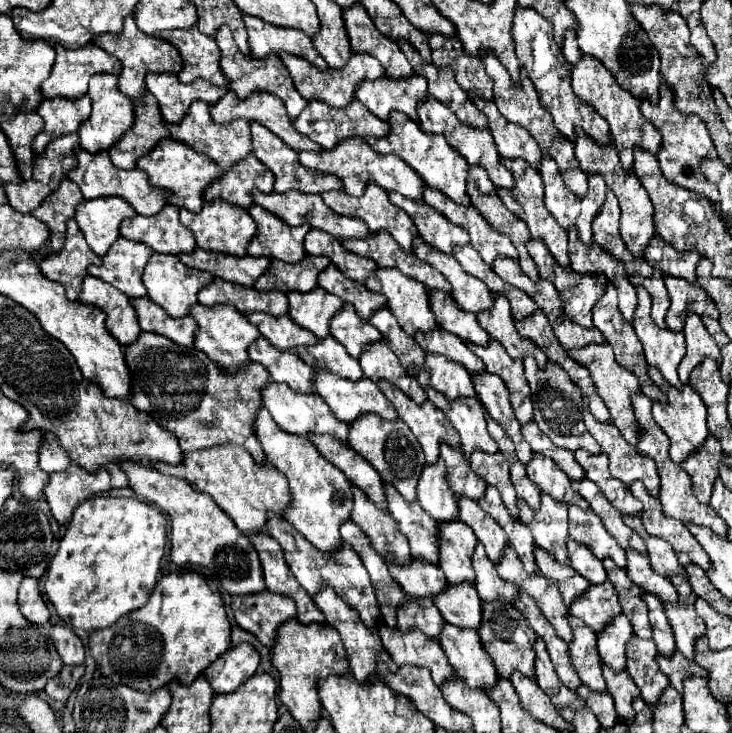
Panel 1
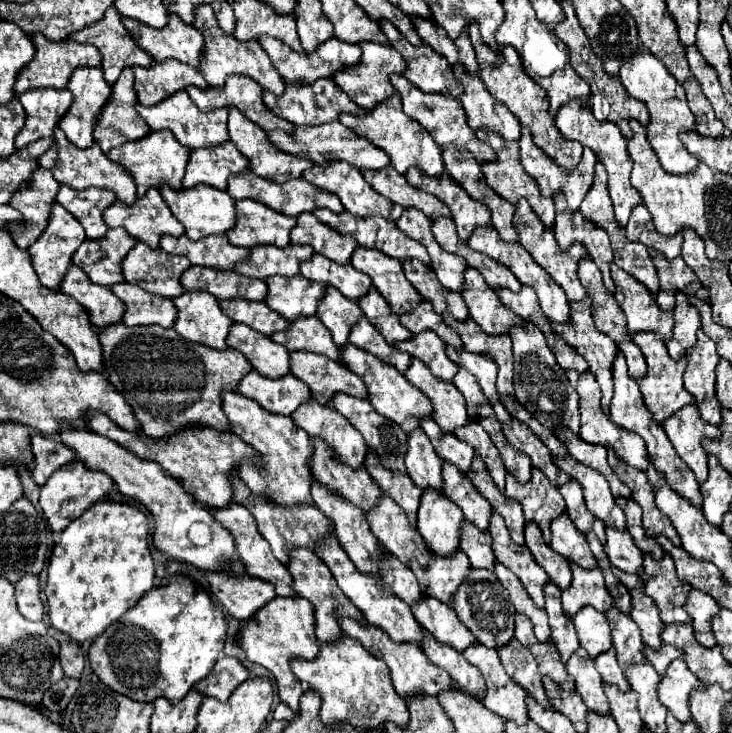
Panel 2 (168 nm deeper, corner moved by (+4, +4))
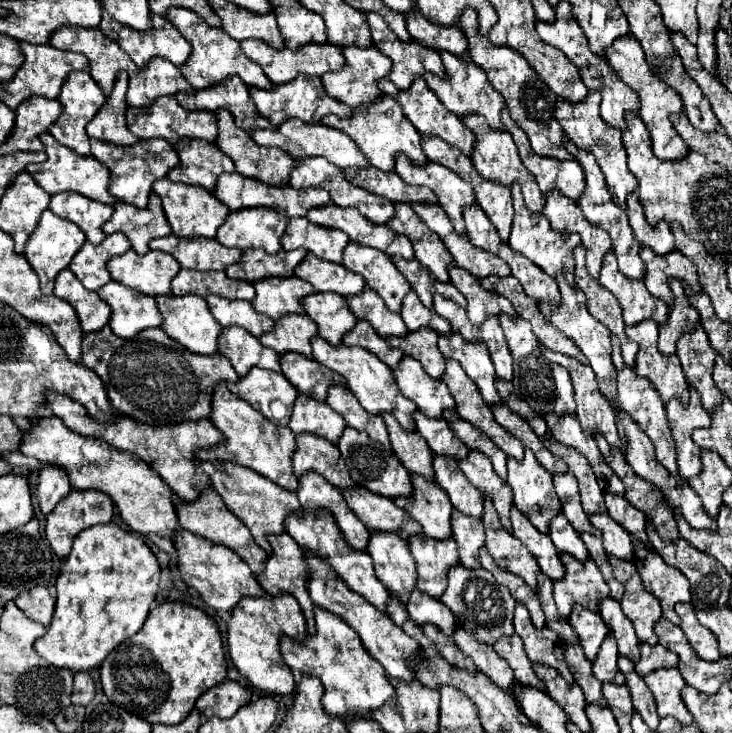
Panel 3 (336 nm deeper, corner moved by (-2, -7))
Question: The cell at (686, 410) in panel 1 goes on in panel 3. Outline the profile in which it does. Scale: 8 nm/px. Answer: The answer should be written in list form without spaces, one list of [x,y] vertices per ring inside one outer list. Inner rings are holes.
[[[644,320],[642,324],[626,326],[626,336],[640,346],[636,354],[636,374],[648,378],[664,402],[678,396],[686,406],[690,394],[682,364],[676,354],[662,356],[658,352],[658,324],[654,324],[654,320]]]

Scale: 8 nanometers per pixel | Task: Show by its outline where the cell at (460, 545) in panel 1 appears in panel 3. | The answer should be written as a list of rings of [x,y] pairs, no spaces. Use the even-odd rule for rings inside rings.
[[[412,476],[414,480],[414,496],[410,500],[394,500],[398,508],[404,508],[410,512],[410,516],[422,526],[424,536],[444,540],[452,536],[452,524],[450,524],[450,514],[452,514],[452,504],[438,488],[438,484],[430,484],[430,480],[422,480],[422,476]]]

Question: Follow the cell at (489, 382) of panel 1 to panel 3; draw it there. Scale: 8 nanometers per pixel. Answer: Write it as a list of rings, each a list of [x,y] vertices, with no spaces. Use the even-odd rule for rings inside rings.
[[[452,330],[448,336],[442,336],[442,334],[438,336],[438,350],[444,354],[444,358],[454,358],[462,364],[470,380],[478,386],[486,404],[492,406],[500,402],[500,396],[496,390],[496,372],[488,356],[486,344],[478,340],[468,342],[462,336],[458,336],[458,332]]]

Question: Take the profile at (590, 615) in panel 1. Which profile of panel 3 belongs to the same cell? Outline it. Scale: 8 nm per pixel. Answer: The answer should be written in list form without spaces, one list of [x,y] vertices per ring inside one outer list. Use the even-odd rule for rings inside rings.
[[[560,554],[560,560],[566,568],[566,574],[560,580],[554,580],[554,600],[560,616],[568,618],[574,604],[580,604],[590,610],[598,610],[598,602],[610,596],[602,574],[592,558],[580,562],[574,556]]]

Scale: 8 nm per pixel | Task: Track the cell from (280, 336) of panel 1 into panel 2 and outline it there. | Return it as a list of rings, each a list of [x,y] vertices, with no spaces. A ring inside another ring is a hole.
[[[232,299],[232,301],[220,301],[220,307],[232,321],[244,323],[244,325],[248,325],[264,335],[284,331],[290,325],[288,319],[284,319],[284,317],[280,317],[280,313],[268,309],[266,303]]]

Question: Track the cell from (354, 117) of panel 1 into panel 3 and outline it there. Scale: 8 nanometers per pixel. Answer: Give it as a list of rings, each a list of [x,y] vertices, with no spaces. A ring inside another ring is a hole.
[[[296,76],[294,80],[290,80],[290,84],[274,84],[272,90],[250,88],[250,96],[252,96],[256,108],[260,108],[260,114],[264,118],[268,118],[274,126],[282,124],[288,118],[300,118],[302,122],[320,122],[328,114],[336,114],[338,118],[346,118],[352,112],[350,108],[346,108],[346,104],[326,96],[320,80],[314,80],[314,76]]]

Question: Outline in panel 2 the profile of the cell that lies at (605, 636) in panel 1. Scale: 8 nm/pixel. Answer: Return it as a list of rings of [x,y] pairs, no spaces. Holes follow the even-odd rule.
[[[584,607],[572,617],[572,621],[576,625],[580,645],[588,651],[588,655],[592,659],[612,647],[610,625],[608,625],[608,619],[604,613],[596,611],[592,607]]]

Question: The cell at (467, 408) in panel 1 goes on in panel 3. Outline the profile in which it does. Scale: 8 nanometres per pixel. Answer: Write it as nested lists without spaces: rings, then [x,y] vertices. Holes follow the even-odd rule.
[[[402,356],[400,364],[392,370],[392,376],[402,396],[418,404],[418,410],[422,410],[426,416],[442,418],[442,412],[446,408],[454,410],[456,404],[446,384],[442,384],[442,380],[434,380],[432,376],[428,376],[422,364],[418,364],[418,360],[414,360],[412,356]]]

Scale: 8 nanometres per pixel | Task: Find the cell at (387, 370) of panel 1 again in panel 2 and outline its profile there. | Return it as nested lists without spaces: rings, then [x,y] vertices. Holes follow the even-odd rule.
[[[362,317],[362,321],[358,321],[358,323],[352,327],[352,333],[350,333],[348,341],[350,341],[354,347],[358,347],[358,349],[362,349],[362,351],[368,351],[368,353],[372,353],[374,357],[378,357],[380,361],[396,367],[398,371],[406,371],[408,365],[410,365],[410,361],[412,361],[412,357],[410,357],[408,353],[398,351],[398,349],[394,349],[392,345],[388,345],[388,343],[384,341],[384,337],[380,337],[380,333],[366,321],[366,317]]]

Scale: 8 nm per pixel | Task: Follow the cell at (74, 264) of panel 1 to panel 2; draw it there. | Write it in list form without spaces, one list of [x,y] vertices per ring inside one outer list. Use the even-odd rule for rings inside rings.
[[[58,203],[52,205],[52,215],[48,221],[48,227],[44,229],[44,233],[40,235],[40,239],[28,249],[28,253],[32,255],[32,265],[36,275],[40,277],[40,283],[48,289],[60,289],[60,281],[64,281],[64,273],[68,271],[68,267],[72,265],[72,255],[76,253],[76,249],[86,241],[86,233],[82,229],[82,225],[74,219],[74,215],[70,215],[64,207],[60,207]]]

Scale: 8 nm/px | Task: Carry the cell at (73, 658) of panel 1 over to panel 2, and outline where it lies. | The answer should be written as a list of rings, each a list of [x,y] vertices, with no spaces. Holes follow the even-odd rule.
[[[62,641],[58,657],[62,663],[64,675],[78,679],[84,669],[84,653],[82,653],[80,645],[72,645],[72,641]]]

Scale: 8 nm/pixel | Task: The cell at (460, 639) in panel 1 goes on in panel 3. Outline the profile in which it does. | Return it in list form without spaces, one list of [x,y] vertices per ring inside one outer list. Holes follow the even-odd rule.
[[[414,588],[414,592],[410,594],[406,610],[418,626],[432,622],[446,636],[452,636],[454,628],[458,626],[452,612],[440,600],[430,600],[430,596],[422,596],[422,592],[418,592],[418,588]]]

